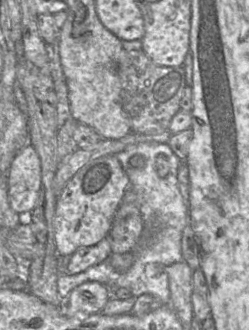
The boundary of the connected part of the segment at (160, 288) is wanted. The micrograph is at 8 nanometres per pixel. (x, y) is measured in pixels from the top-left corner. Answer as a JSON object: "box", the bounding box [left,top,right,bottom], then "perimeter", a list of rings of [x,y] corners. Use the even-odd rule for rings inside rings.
{"box":[57,143,189,304],"perimeter":[[[141,143],[115,155],[126,172],[130,182],[130,189],[137,194],[140,202],[140,212],[143,218],[143,238],[150,228],[153,219],[158,219],[159,227],[150,237],[148,242],[140,239],[138,245],[132,251],[135,254],[132,266],[126,272],[116,271],[106,260],[89,267],[85,271],[75,275],[59,275],[57,287],[60,296],[65,300],[71,291],[85,282],[99,282],[107,287],[126,288],[131,296],[138,297],[142,294],[150,294],[157,298],[160,304],[168,304],[170,289],[167,268],[173,263],[183,261],[181,253],[181,236],[183,229],[189,225],[188,204],[184,201],[178,188],[178,169],[182,161],[174,154],[167,144]],[[138,155],[144,159],[144,165],[140,169],[131,166],[132,156]],[[158,156],[164,156],[169,164],[169,172],[160,177],[156,173],[155,161]]]}

